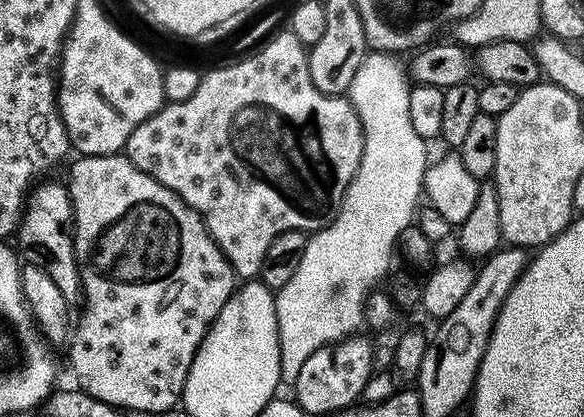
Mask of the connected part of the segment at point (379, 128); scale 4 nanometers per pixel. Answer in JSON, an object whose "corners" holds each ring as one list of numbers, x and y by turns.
{"corners":[[370,51,365,60,355,70,347,99,359,114,363,126,365,145,363,158,351,186,347,186,341,210,326,228,320,228,305,241,305,249,299,256,299,266,291,274,287,286,276,289,277,333,281,343,281,384,293,386,297,383,297,372,325,344,335,344,348,340,362,331,365,324,366,300,378,287,389,268,389,259,395,256,395,245,400,232,412,225,419,201,423,196,425,169,431,156,425,153,427,142,415,134,407,111,407,98,411,87,410,77,404,63,400,64,396,55,388,52]]}

